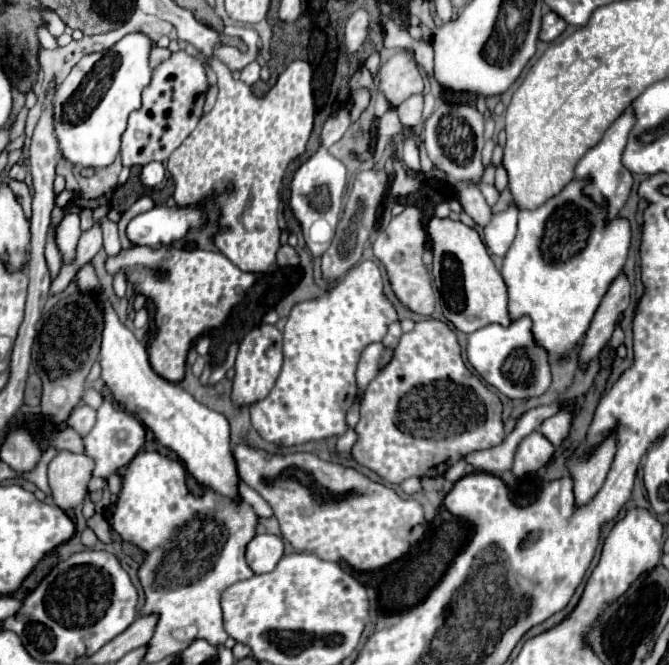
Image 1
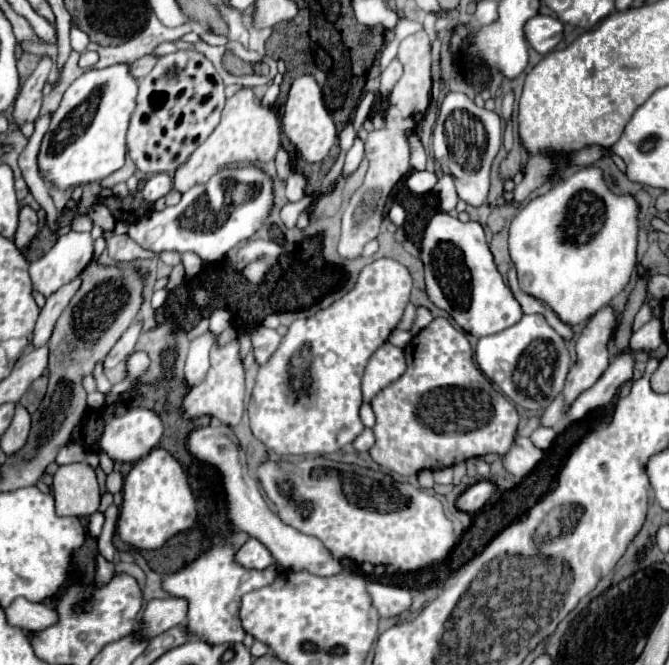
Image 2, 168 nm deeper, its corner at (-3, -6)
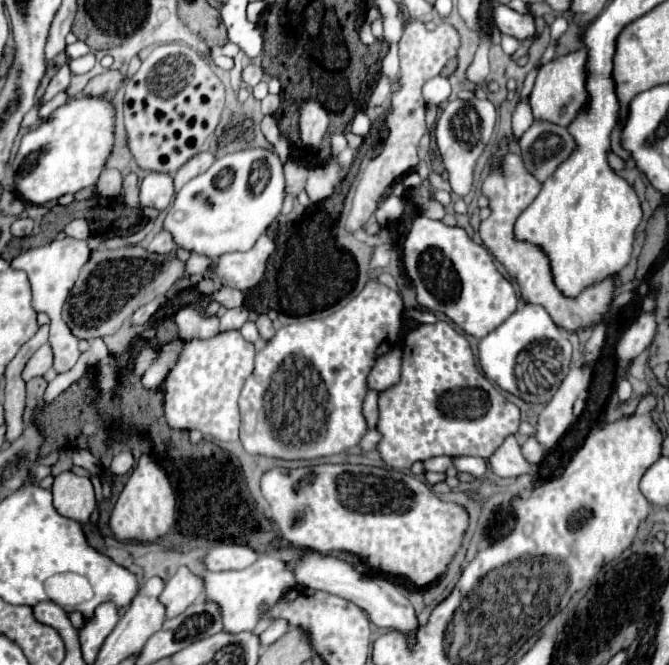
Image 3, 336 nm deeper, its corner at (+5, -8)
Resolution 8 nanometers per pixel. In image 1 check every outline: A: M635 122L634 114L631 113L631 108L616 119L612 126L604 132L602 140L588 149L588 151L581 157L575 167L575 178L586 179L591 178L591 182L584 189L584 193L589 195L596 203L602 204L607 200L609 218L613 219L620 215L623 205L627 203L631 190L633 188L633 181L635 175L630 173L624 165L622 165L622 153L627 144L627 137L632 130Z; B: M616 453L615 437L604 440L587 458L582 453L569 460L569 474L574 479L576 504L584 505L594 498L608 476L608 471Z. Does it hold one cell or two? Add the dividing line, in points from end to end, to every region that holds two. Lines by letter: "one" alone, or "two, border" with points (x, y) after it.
A: one
B: one

